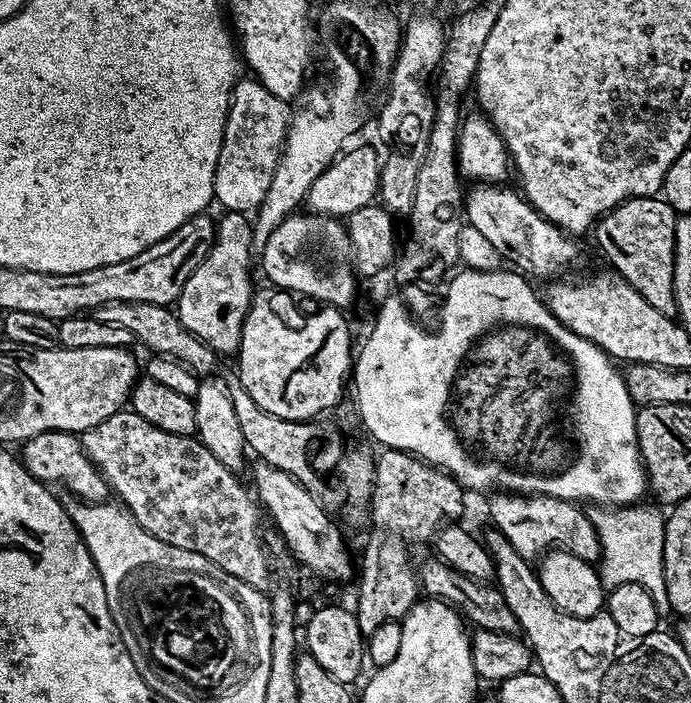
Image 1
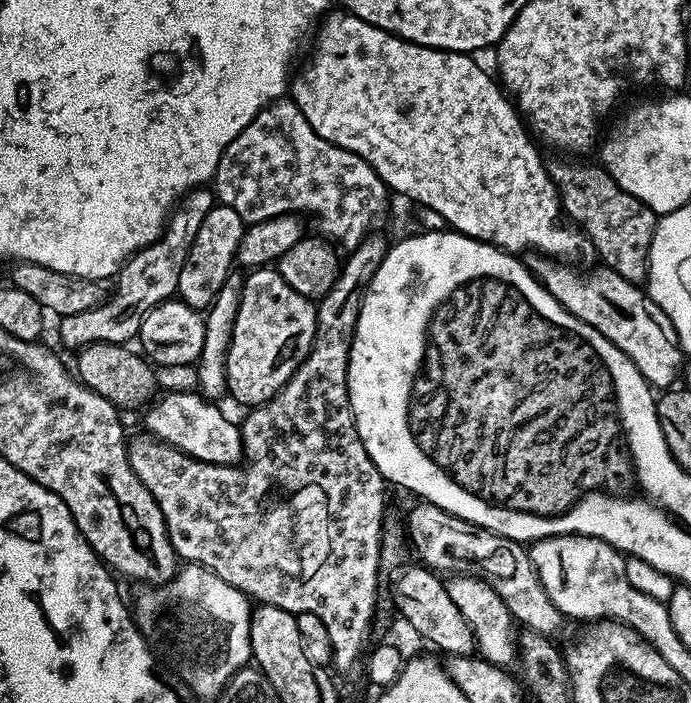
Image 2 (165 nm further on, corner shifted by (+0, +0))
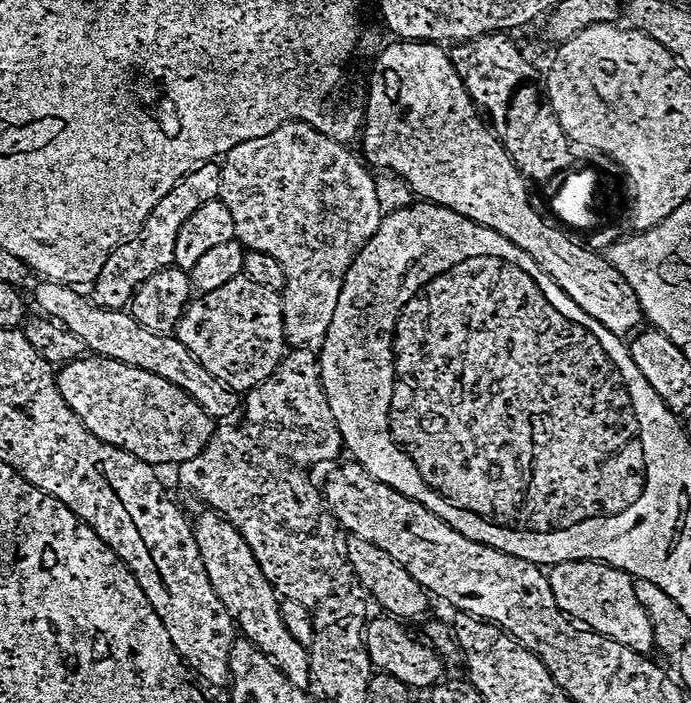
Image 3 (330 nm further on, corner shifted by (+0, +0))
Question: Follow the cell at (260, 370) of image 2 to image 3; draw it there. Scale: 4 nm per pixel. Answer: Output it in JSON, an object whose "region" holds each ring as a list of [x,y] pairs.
{"region":[[[238,275],[226,282],[226,286],[218,286],[218,290],[197,295],[184,309],[174,334],[225,386],[233,390],[253,388],[263,382],[286,355],[281,293],[250,282],[246,275]]]}

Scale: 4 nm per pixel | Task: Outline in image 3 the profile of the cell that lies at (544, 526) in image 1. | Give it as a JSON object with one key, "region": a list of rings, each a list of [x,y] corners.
{"region":[[[567,560],[551,565],[546,572],[550,590],[565,616],[579,622],[585,628],[614,638],[630,650],[645,654],[653,651],[656,635],[652,623],[634,594],[633,577],[621,568],[601,564],[599,560]]]}

